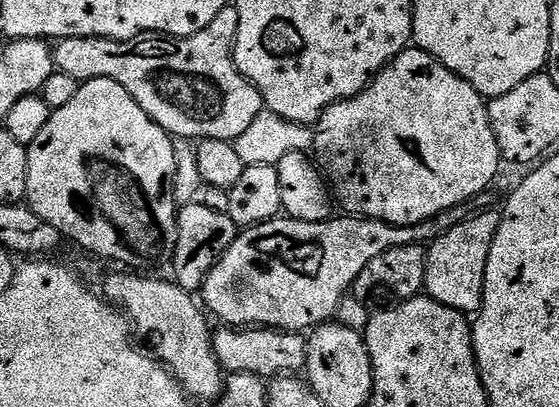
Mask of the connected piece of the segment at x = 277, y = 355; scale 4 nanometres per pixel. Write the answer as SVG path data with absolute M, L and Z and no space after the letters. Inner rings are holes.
M220 326L213 331L212 349L225 373L249 372L265 378L304 372L308 341L299 332L281 332L259 326Z

